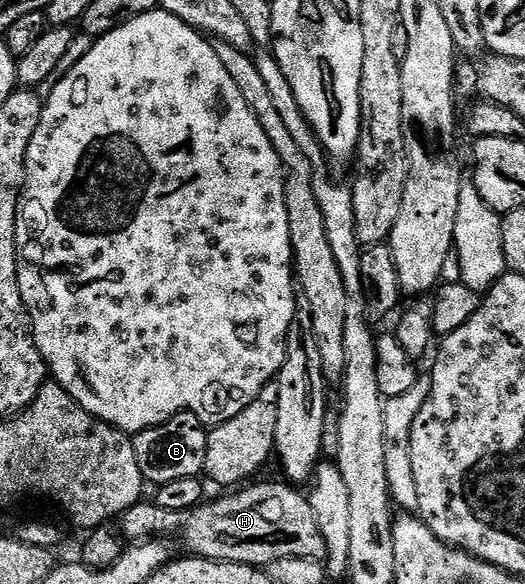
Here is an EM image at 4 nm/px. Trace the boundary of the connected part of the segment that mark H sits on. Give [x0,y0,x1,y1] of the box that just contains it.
[119,482,325,568]

